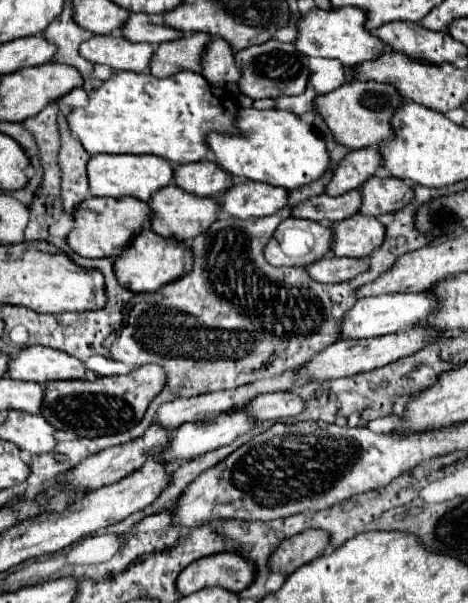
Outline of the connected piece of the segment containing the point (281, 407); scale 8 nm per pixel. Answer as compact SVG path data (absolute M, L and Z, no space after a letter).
M278 391L278 393L264 393L258 395L248 407L248 413L254 413L258 421L268 419L280 419L280 417L292 417L306 409L306 401L292 393L292 391Z

